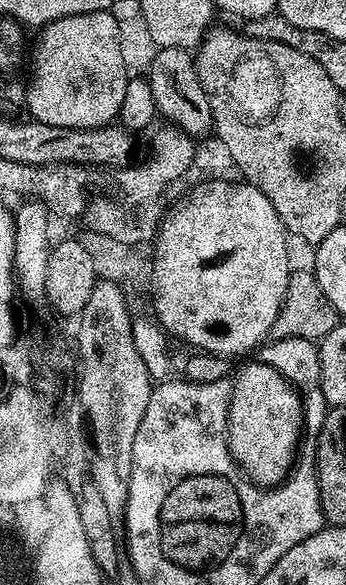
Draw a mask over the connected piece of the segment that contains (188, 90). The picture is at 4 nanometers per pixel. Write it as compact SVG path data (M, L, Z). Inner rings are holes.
M164 47L157 49L155 58L148 69L148 81L155 100L157 113L171 126L176 126L191 138L198 140L211 133L214 125L212 108L208 96L198 79L198 69L194 67L195 55L184 48Z

